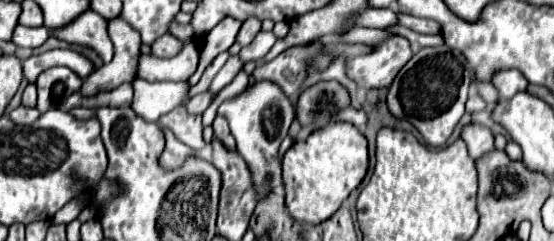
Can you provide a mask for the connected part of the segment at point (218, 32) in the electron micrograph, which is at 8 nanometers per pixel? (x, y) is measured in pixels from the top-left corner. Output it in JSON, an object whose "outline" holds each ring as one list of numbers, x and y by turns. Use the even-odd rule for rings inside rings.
{"outline":[[224,17,224,19,208,33,204,51,200,54,197,70,188,79,191,86,198,83,202,73,218,53,228,51,228,47,236,41,236,35,238,35,238,31,240,31,240,25,242,25,242,23,240,23,238,19,234,19,234,17]]}

